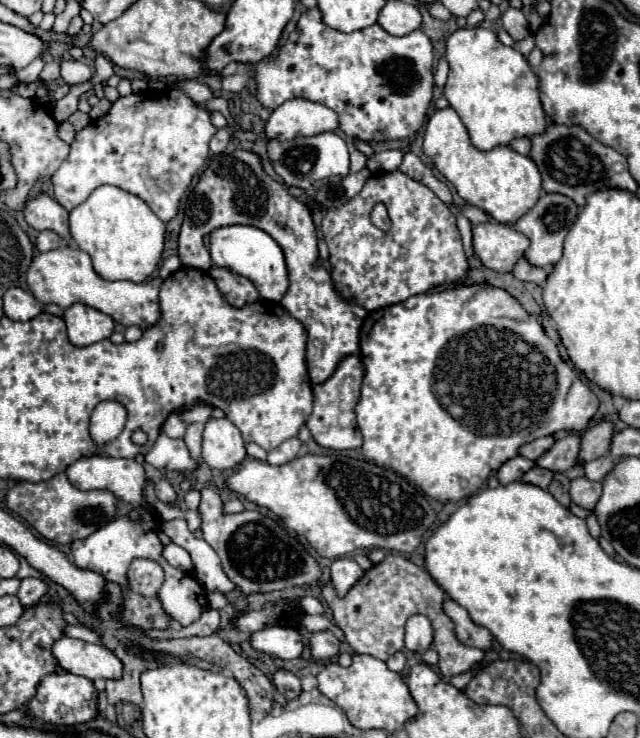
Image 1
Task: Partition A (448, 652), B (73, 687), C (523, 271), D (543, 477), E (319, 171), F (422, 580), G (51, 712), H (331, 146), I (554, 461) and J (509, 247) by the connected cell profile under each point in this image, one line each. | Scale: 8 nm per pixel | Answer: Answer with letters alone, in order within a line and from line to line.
A F
B G
C
D
E H
I
J

